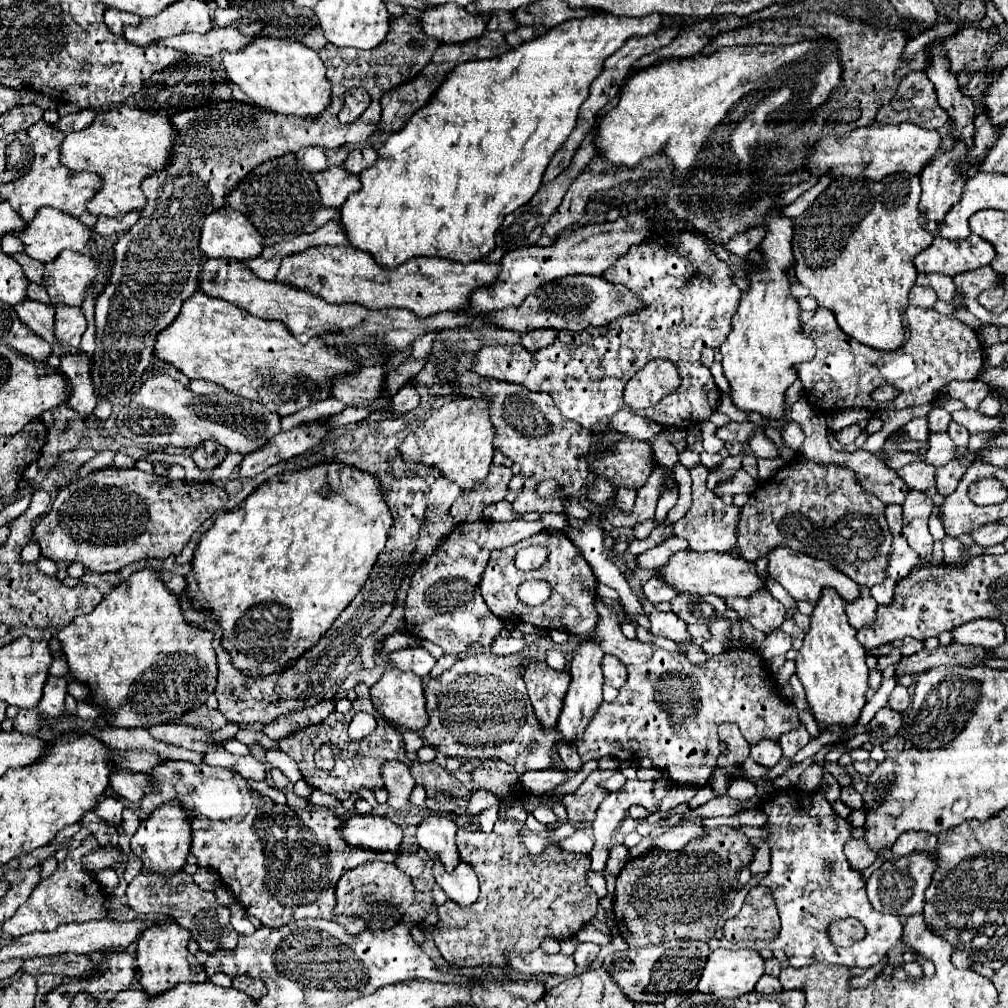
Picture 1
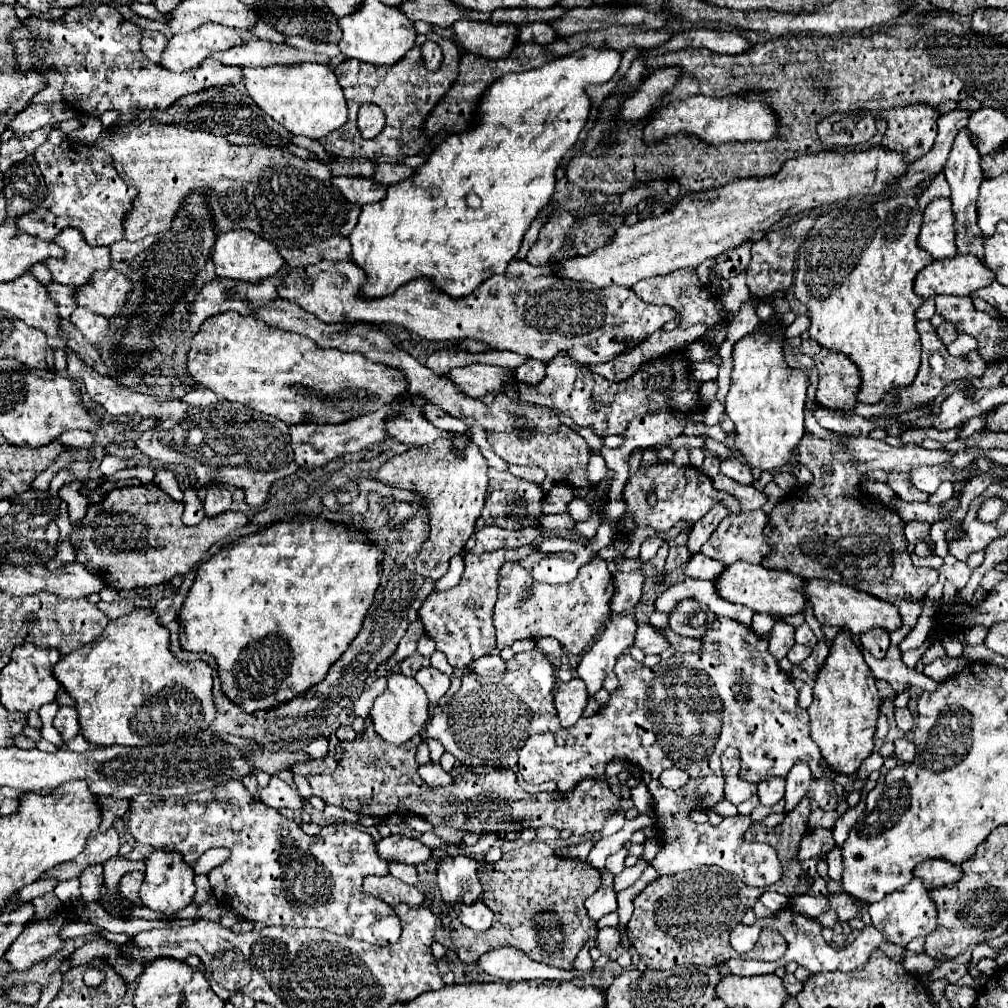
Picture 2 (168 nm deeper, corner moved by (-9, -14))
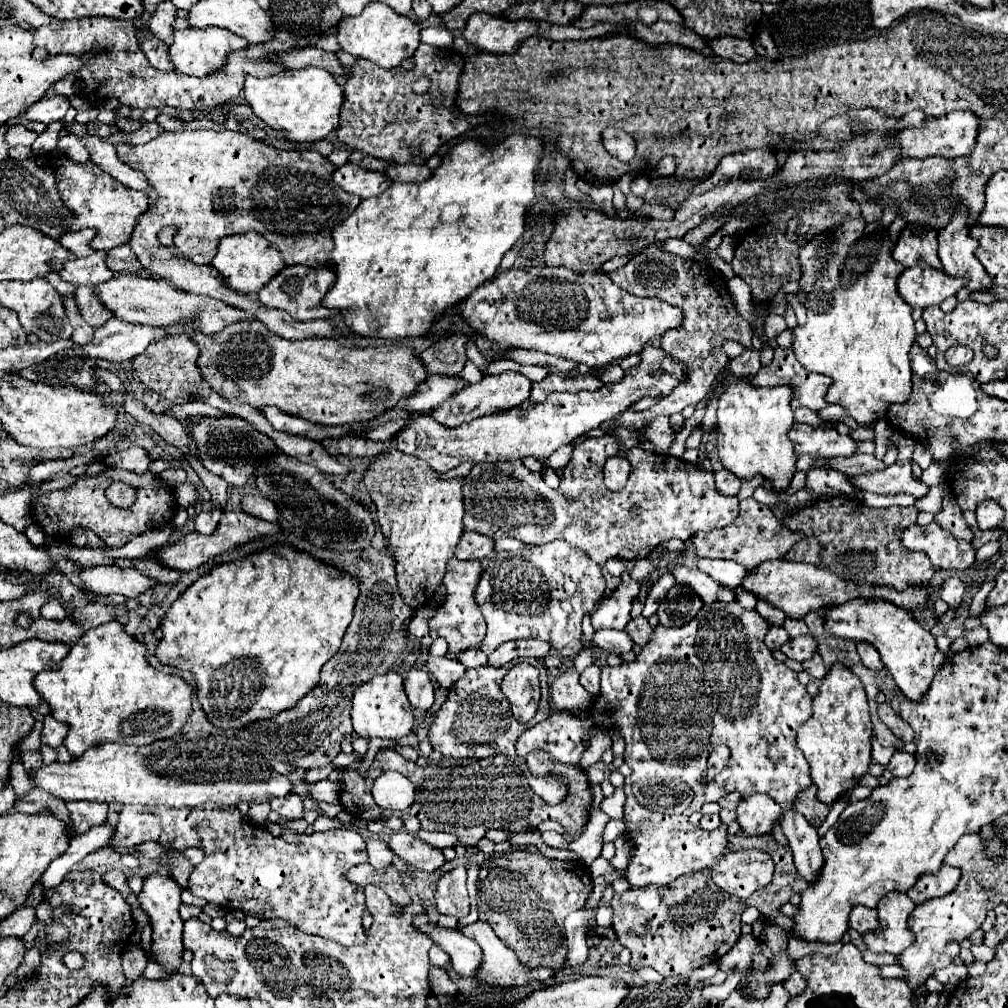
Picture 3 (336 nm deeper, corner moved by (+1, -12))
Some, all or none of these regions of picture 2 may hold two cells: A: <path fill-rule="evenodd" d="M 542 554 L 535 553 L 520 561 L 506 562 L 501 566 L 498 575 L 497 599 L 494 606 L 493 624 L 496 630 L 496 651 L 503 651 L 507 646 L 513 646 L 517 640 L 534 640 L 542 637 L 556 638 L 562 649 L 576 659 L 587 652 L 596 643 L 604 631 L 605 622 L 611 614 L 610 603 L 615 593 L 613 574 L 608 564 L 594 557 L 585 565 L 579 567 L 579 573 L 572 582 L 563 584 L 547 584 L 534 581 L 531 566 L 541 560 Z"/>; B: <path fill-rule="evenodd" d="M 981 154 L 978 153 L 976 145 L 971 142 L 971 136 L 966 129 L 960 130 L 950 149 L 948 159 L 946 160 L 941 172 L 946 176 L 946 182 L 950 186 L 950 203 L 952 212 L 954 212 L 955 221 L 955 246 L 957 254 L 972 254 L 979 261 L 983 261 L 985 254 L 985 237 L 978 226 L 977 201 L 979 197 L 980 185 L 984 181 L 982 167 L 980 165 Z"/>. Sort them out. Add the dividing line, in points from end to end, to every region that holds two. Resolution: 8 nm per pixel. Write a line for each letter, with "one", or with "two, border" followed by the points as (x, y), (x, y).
A: one
B: one

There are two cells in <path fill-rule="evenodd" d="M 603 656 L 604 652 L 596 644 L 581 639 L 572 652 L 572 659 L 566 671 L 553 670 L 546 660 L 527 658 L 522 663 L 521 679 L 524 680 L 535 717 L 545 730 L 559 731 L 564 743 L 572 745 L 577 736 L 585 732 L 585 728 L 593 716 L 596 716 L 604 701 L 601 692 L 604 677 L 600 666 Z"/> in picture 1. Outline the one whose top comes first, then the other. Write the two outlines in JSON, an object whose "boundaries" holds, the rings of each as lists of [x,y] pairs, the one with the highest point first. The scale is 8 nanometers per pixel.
{"boundaries":[[[[581,639],[579,645],[572,652],[572,659],[568,672],[570,672],[570,683],[562,704],[562,709],[557,719],[554,729],[561,733],[562,741],[572,745],[577,736],[585,732],[589,722],[593,716],[596,716],[597,710],[603,703],[603,695],[601,692],[604,686],[603,672],[601,671],[600,662],[604,656],[601,648],[590,641]]],[[[527,658],[522,663],[521,679],[541,727],[554,729],[570,683],[570,672],[553,670],[546,660]]]]}

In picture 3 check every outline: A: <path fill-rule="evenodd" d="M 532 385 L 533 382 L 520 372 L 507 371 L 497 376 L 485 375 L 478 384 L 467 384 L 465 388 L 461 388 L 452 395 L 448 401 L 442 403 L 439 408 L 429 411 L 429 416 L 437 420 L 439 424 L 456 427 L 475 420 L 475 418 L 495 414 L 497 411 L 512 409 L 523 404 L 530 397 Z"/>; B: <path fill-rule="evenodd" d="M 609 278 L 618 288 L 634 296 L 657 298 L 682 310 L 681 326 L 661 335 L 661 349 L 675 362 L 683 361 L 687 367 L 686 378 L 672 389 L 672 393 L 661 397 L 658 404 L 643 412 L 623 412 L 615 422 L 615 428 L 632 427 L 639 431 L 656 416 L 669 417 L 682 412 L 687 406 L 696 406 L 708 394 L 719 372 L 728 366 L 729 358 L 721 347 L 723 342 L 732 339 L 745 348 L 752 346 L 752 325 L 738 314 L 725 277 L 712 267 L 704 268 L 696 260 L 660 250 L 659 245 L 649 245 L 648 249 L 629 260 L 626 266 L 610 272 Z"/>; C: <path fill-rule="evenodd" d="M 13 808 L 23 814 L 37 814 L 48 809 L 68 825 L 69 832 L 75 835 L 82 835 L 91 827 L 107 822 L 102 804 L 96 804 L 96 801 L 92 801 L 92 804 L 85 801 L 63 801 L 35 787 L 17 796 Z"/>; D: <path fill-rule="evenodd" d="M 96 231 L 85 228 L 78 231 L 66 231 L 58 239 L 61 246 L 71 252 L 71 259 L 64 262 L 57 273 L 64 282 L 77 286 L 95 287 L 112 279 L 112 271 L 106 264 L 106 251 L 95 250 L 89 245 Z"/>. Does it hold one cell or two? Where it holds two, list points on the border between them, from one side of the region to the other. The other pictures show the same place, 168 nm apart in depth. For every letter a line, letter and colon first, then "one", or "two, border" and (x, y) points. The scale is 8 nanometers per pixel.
A: one
B: one
C: two, border (65, 801), (64, 805), (71, 820), (74, 833)
D: one

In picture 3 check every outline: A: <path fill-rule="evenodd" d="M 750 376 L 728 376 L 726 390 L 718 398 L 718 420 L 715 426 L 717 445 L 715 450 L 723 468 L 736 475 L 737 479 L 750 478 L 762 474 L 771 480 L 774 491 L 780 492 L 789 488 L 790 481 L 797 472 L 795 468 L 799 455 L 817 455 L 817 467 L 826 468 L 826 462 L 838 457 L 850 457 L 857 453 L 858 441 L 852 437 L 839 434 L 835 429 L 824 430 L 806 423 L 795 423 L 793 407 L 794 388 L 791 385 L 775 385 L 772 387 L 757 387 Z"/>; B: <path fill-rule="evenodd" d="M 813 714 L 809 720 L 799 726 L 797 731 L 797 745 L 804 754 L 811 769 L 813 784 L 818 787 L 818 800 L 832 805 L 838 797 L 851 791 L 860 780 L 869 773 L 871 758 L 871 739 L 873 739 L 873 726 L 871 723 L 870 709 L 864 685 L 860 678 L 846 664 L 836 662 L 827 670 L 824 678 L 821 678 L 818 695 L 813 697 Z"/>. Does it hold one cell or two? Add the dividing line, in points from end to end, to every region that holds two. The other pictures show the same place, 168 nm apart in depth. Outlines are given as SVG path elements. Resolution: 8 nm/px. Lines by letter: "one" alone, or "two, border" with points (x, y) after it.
A: two, border (795, 423), (790, 428), (787, 436), (794, 444), (794, 450), (798, 455)
B: one

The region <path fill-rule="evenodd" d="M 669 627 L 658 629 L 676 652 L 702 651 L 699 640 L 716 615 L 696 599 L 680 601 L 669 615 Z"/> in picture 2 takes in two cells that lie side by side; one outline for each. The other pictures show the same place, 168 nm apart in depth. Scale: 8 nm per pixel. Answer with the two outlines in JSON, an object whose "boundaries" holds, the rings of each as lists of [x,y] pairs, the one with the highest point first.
{"boundaries":[[[[696,599],[680,601],[669,615],[669,627],[679,636],[700,639],[716,615]]],[[[670,627],[660,628],[658,630],[665,635],[669,646],[675,648],[677,653],[702,651],[701,641],[699,639],[679,636]]]]}

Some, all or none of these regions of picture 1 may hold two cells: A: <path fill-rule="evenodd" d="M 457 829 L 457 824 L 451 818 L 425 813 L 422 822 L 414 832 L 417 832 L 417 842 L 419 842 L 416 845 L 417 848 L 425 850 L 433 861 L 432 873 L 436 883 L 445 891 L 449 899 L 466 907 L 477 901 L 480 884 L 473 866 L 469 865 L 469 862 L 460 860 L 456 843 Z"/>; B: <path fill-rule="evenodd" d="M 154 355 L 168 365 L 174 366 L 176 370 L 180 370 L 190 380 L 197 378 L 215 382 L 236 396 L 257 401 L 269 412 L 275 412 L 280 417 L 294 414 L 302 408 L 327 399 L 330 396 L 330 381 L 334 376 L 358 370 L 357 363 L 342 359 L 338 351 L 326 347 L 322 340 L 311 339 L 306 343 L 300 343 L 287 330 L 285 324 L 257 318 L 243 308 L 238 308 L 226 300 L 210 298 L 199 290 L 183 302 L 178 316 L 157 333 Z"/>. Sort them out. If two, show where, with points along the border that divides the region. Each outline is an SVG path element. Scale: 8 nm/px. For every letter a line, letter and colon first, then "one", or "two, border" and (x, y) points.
A: two, border (432, 859), (438, 858), (449, 870), (452, 869), (459, 859)
B: one

